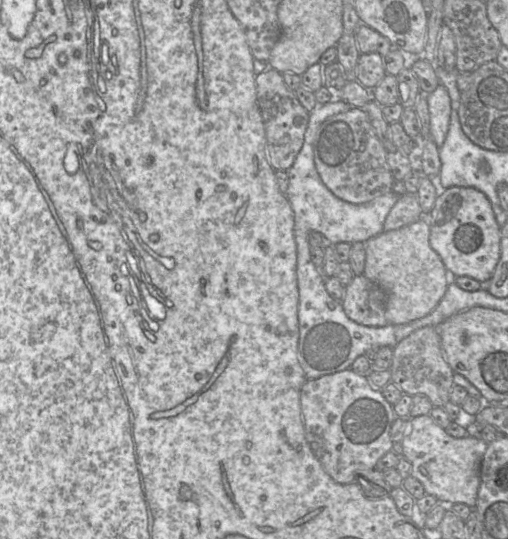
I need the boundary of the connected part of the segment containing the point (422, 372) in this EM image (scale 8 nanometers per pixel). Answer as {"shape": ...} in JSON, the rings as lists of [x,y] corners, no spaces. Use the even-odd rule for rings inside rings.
{"shape":[[[425,326],[415,330],[392,350],[393,362],[389,369],[391,382],[396,384],[403,394],[426,396],[434,407],[444,407],[450,402],[450,393],[455,385],[455,372],[445,358],[437,327]]]}

